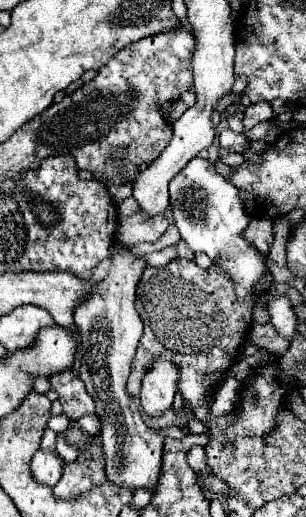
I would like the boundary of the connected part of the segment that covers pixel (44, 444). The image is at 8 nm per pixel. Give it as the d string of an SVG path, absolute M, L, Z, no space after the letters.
M45 427L45 433L43 433L43 437L41 437L41 447L39 447L39 449L47 449L49 453L59 455L59 453L55 451L55 441L57 441L57 433L51 431L49 427Z

